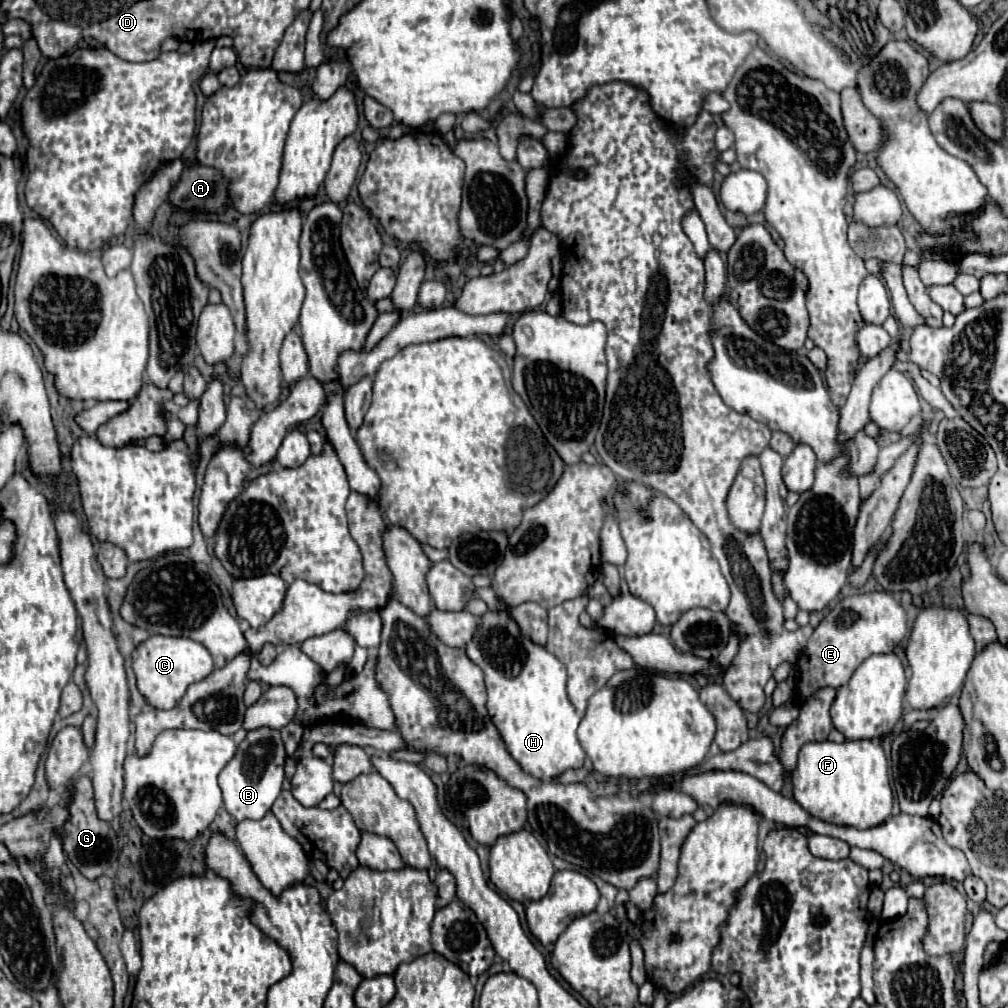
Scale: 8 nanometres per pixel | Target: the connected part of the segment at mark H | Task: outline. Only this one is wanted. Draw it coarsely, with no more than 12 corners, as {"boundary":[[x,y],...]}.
{"boundary":[[486,612],[466,654],[512,758],[582,768],[566,666]]}

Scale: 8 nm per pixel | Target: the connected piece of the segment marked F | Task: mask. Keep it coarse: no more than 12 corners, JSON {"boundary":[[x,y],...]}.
{"boundary":[[872,740],[810,742],[794,800],[854,828],[892,812],[888,760]]}

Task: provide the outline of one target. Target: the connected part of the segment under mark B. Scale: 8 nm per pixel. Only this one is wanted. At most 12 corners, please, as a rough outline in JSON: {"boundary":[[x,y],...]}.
{"boundary":[[252,730],[218,776],[236,822],[260,820],[282,792],[278,730]]}

